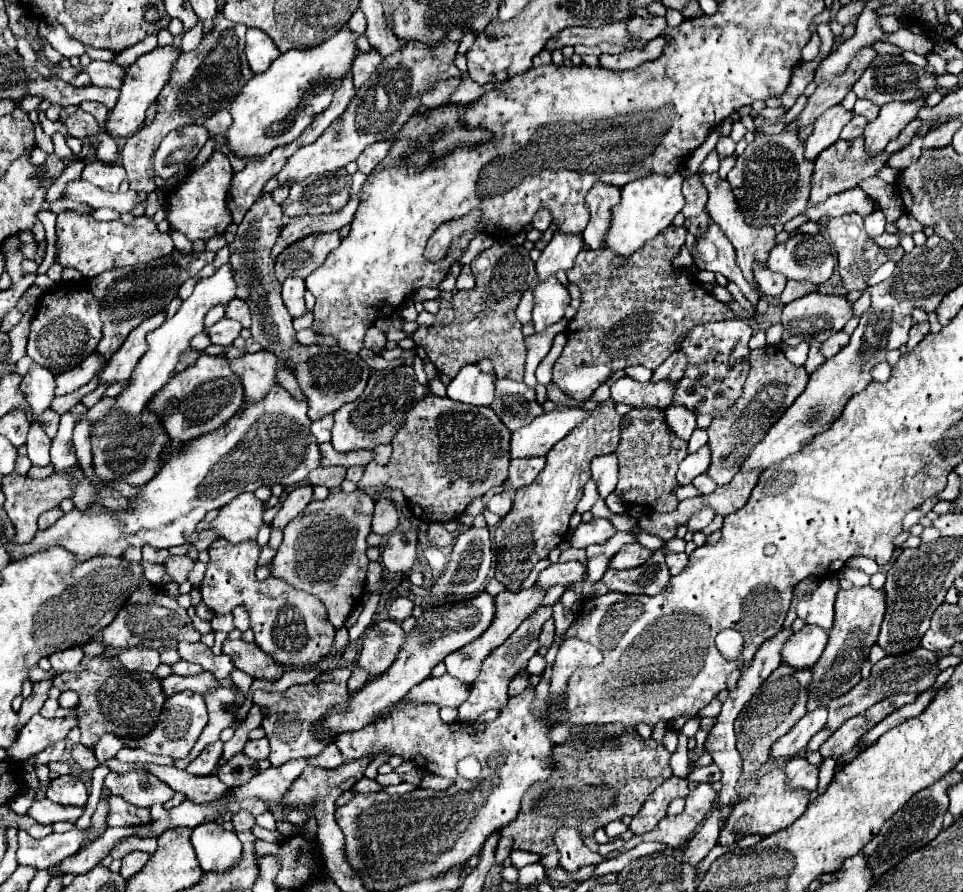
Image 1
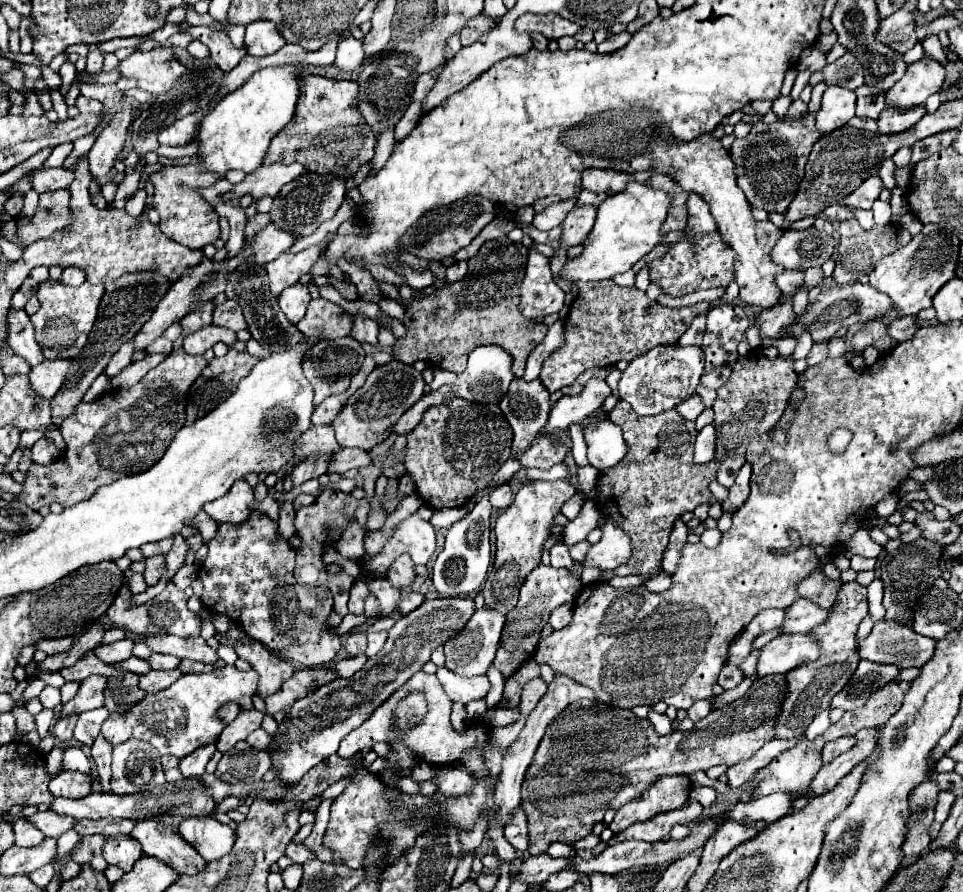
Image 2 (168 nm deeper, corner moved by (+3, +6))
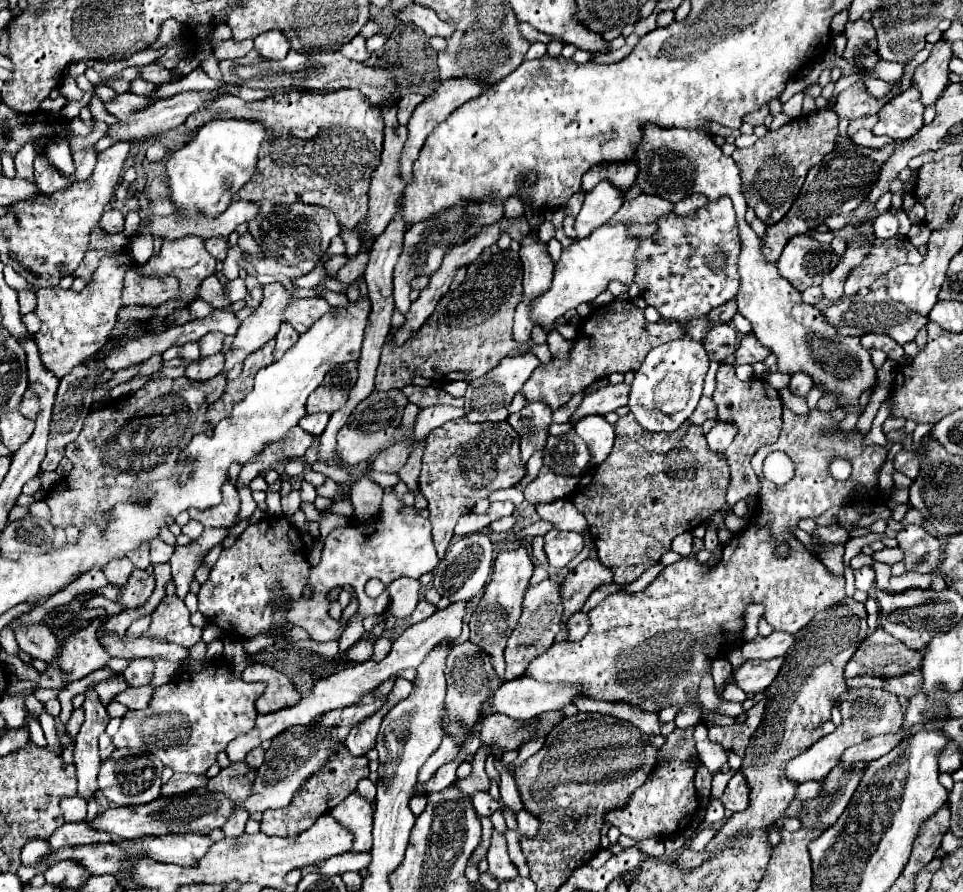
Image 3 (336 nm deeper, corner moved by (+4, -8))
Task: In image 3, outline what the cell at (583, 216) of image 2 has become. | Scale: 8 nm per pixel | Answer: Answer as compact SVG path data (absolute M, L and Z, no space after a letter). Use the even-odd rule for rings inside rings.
M600 181L592 191L586 193L584 205L576 217L576 231L578 239L588 237L594 229L598 229L602 223L606 223L624 203L626 193L620 191L610 181Z

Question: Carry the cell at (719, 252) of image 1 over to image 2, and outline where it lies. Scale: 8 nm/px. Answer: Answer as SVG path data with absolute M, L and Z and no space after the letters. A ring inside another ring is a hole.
M689 193L689 201L687 201L687 213L689 213L689 223L685 233L691 237L693 243L699 241L699 237L709 235L713 231L717 231L715 221L709 213L709 205L695 193Z

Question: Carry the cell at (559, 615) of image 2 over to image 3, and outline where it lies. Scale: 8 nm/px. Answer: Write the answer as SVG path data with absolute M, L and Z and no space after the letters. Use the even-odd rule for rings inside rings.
M574 613L570 617L570 623L568 623L568 629L570 629L570 641L580 641L588 629L590 629L590 619L586 613Z

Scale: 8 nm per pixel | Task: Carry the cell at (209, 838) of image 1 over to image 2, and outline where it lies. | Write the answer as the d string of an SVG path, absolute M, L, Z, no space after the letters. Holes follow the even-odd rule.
M189 817L177 831L207 863L227 855L235 843L235 831L213 817Z

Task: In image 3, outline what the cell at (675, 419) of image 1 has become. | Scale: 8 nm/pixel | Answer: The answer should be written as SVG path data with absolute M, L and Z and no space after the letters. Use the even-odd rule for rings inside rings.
M702 395L702 399L698 401L698 407L696 407L694 413L690 415L690 421L692 421L694 425L702 425L706 419L716 419L716 415L718 415L718 411L716 411L714 399Z

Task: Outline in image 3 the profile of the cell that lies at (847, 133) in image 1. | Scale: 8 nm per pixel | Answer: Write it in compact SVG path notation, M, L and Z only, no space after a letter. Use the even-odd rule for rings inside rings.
M866 129L858 131L858 133L852 137L852 141L854 141L856 145L870 147L870 149L882 149L882 147L886 147L886 145L890 145L890 143L896 143L896 141L890 139L890 137L876 137L876 135L872 135L872 131L866 131Z

